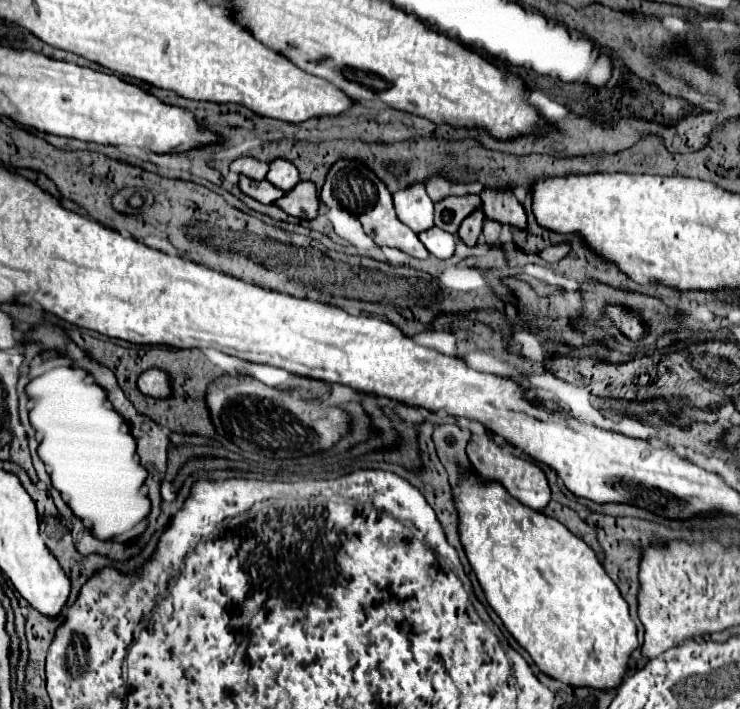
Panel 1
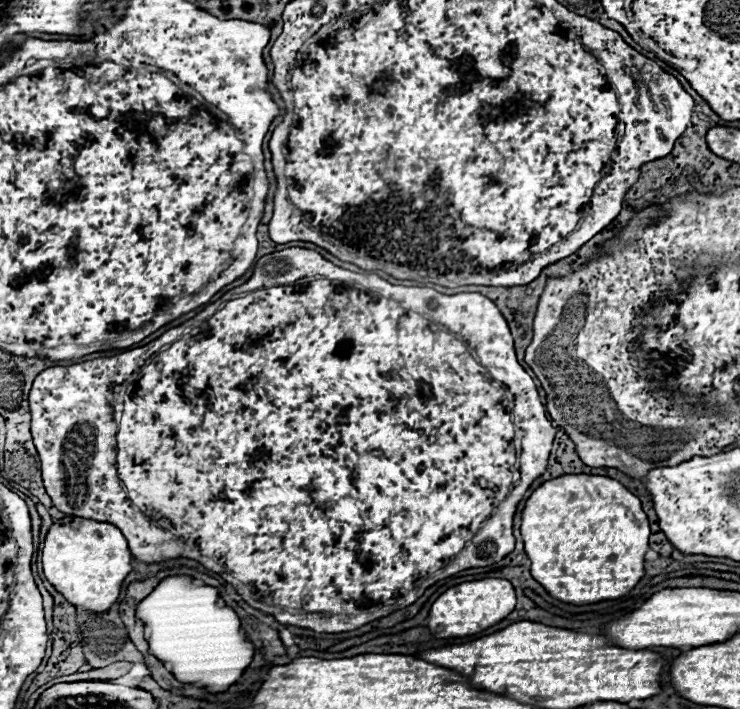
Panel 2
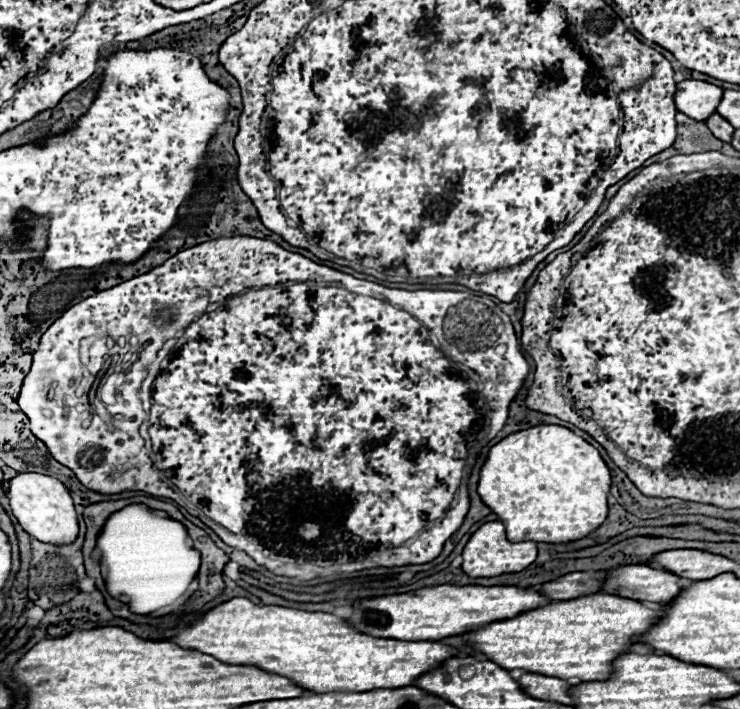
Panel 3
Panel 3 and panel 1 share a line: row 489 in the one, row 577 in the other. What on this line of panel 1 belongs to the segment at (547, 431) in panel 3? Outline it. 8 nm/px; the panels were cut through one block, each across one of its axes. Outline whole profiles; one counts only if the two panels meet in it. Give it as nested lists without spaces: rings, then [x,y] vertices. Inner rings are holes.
[[[462,470],[460,472],[460,480],[458,480],[458,490],[454,492],[454,506],[458,512],[458,534],[460,534],[460,542],[462,548],[466,552],[466,558],[472,566],[472,570],[478,576],[478,582],[484,590],[484,596],[488,600],[488,604],[494,608],[494,612],[500,616],[500,620],[504,622],[504,626],[508,628],[508,632],[518,640],[518,644],[532,656],[532,660],[538,664],[538,668],[554,678],[558,678],[560,682],[572,684],[572,686],[596,686],[596,688],[616,688],[622,682],[622,676],[626,672],[626,664],[628,658],[632,654],[634,648],[638,648],[638,638],[636,638],[636,624],[632,622],[630,614],[628,614],[628,604],[622,598],[620,590],[616,588],[616,584],[612,582],[612,578],[606,574],[606,570],[602,568],[598,556],[594,554],[594,550],[580,540],[578,536],[574,536],[566,526],[562,526],[560,522],[556,522],[552,516],[546,516],[544,512],[536,512],[524,504],[520,504],[514,496],[508,494],[508,490],[496,482],[496,480],[484,480],[482,476],[476,476],[476,470]]]

